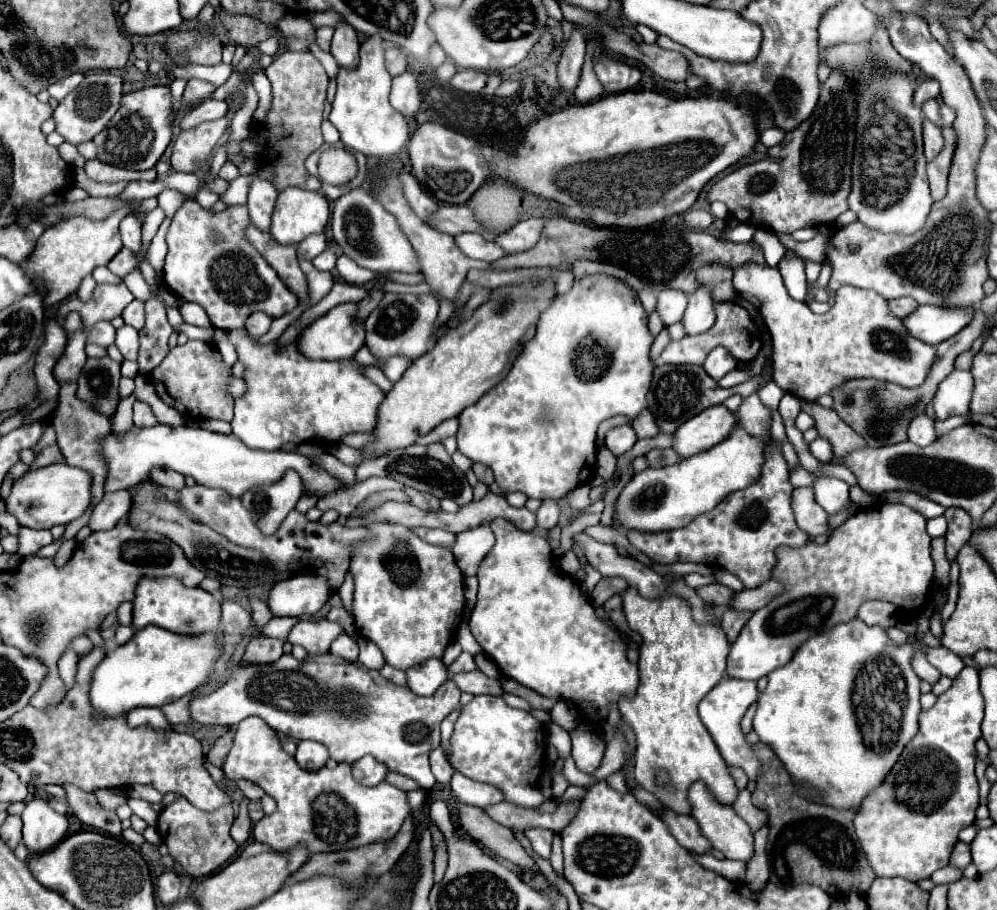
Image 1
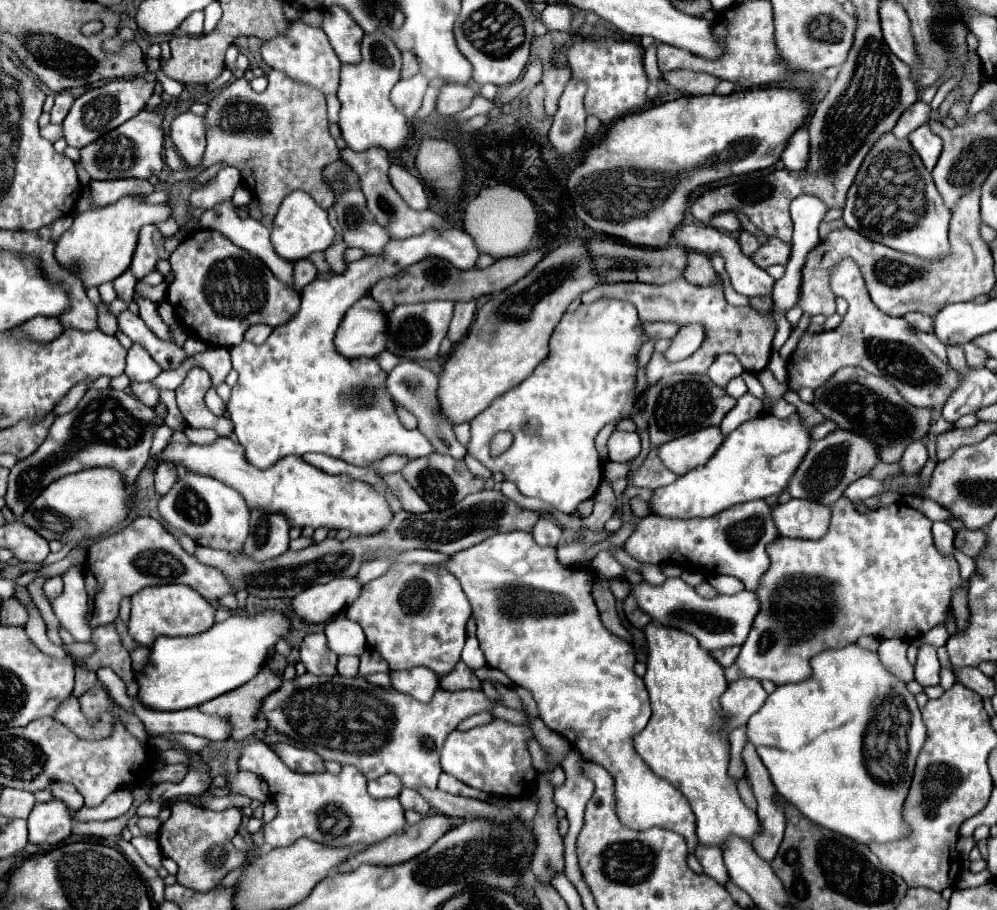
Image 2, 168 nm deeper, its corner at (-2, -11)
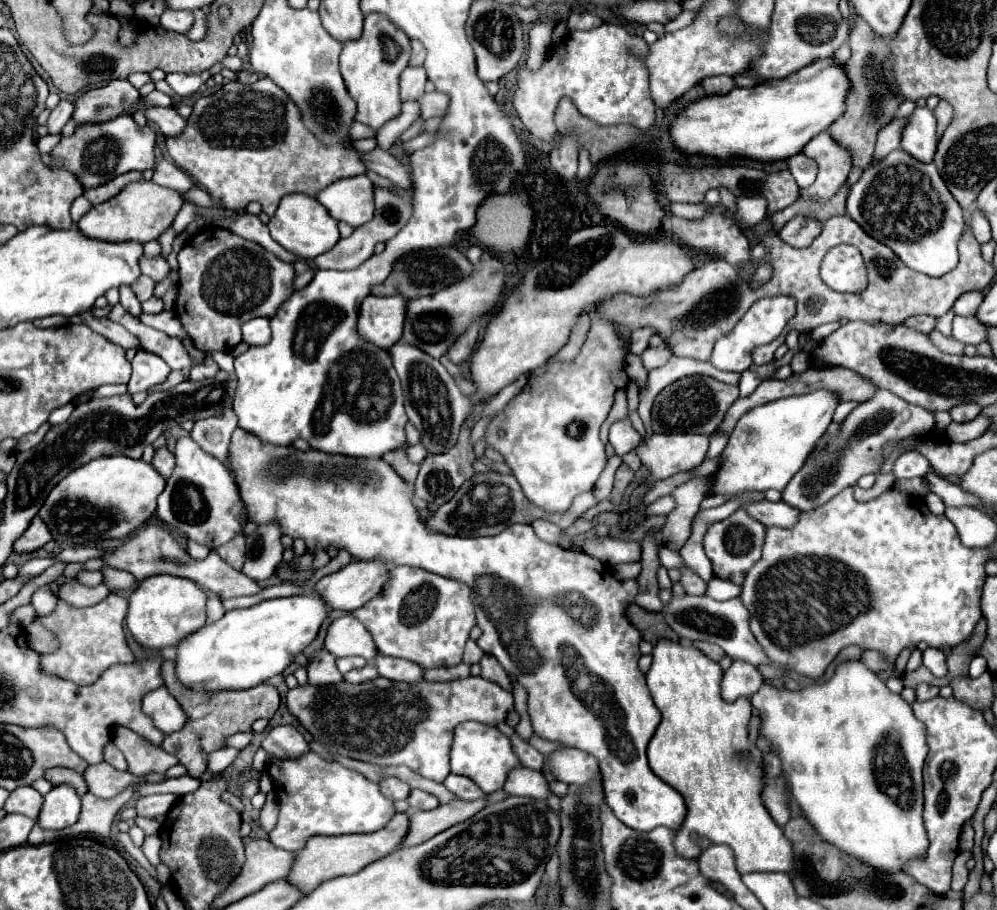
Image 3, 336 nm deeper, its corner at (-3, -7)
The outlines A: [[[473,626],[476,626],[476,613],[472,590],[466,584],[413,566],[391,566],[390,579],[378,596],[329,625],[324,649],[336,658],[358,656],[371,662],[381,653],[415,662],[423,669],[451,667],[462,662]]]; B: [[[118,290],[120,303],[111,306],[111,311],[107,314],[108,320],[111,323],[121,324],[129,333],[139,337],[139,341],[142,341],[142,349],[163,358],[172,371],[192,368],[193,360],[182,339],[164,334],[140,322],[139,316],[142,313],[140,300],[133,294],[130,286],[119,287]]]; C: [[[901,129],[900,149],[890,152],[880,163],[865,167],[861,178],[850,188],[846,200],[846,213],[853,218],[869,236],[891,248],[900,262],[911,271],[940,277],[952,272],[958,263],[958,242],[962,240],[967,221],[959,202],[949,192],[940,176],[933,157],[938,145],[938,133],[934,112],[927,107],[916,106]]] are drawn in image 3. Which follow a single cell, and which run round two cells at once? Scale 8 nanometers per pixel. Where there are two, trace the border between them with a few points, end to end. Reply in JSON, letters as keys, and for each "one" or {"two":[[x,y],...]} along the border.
{"A":{"two":[[353,613],[352,615],[372,637],[376,650],[379,653]]},"B":{"two":[[120,302],[120,305],[129,314],[138,318]]},"C":{"two":[[900,149],[903,149],[920,161],[932,161]]}}

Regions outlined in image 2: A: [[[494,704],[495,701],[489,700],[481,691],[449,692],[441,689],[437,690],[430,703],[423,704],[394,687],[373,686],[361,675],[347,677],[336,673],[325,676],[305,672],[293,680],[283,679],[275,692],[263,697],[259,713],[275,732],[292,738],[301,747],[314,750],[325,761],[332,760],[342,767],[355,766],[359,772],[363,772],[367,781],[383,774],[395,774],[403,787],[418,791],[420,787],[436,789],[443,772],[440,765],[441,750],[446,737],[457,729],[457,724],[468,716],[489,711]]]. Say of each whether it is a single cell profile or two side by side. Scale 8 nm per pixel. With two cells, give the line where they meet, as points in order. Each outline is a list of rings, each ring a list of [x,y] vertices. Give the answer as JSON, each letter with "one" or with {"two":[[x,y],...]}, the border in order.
{"A":"one"}

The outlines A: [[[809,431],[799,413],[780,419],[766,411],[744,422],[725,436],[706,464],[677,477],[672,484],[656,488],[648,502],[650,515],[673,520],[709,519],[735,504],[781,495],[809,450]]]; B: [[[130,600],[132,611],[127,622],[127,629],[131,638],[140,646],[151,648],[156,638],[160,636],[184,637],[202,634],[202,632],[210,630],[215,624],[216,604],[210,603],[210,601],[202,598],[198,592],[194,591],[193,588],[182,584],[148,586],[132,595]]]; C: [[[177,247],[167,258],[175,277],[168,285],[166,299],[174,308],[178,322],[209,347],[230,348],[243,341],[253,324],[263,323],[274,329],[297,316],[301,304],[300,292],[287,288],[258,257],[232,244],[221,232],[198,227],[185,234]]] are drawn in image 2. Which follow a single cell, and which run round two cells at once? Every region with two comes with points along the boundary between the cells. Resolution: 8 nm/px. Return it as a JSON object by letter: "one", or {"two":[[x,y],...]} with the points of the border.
{"A":"one","B":"one","C":"one"}

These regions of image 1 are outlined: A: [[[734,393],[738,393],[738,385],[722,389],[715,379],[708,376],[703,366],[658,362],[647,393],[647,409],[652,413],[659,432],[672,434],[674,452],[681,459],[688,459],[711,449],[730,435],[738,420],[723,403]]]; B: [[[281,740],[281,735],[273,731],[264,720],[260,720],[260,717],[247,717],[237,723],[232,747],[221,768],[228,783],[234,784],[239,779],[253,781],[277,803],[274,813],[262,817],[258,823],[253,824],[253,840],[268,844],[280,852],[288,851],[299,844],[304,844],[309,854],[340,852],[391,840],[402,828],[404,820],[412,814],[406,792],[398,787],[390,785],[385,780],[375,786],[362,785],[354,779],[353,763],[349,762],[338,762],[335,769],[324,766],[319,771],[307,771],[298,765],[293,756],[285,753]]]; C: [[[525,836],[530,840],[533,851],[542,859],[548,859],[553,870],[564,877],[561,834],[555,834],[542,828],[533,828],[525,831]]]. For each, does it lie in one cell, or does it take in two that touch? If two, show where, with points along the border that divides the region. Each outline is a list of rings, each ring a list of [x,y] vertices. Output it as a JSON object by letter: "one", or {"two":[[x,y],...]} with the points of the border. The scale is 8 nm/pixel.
{"A":{"two":[[722,404],[715,404],[698,412],[688,418],[672,434]]},"B":"one","C":{"two":[[556,834],[551,842],[549,859]]}}

